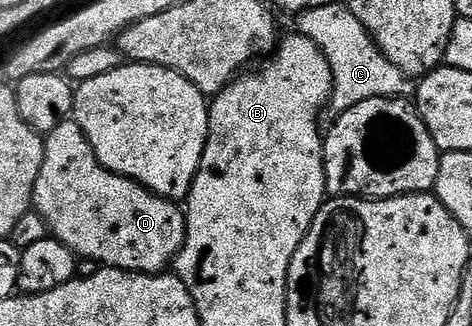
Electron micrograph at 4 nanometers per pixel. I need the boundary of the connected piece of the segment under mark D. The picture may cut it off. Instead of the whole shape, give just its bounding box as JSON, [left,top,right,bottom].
[33,119,186,273]

